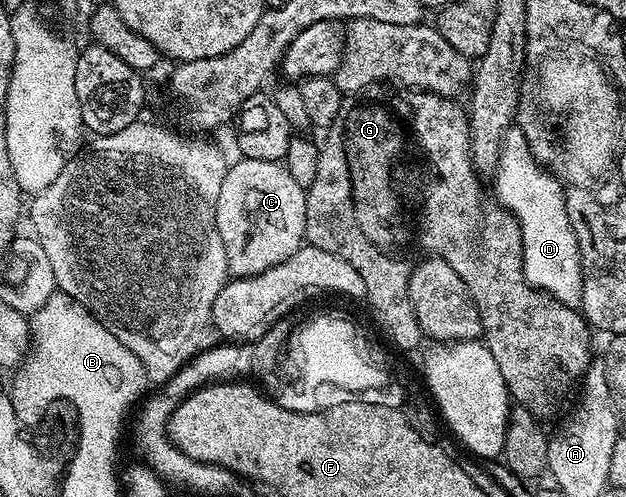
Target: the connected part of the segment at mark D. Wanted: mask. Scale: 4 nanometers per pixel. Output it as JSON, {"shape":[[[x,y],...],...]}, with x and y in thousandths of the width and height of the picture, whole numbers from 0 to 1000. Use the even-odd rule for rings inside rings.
{"shape":[[[819,254],[808,262],[799,296],[796,334],[789,348],[792,360],[792,394],[800,419],[816,427],[818,437],[827,447],[834,471],[834,511],[837,513],[837,555],[851,579],[866,588],[875,588],[891,608],[917,622],[927,620],[930,600],[930,559],[933,553],[927,543],[927,505],[920,473],[914,461],[914,449],[904,423],[901,404],[901,376],[877,340],[858,322],[850,306],[845,276],[837,276],[837,266],[829,254]]]}

